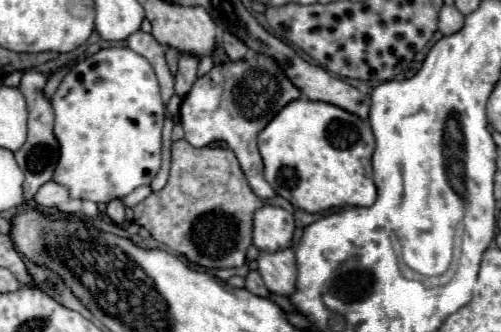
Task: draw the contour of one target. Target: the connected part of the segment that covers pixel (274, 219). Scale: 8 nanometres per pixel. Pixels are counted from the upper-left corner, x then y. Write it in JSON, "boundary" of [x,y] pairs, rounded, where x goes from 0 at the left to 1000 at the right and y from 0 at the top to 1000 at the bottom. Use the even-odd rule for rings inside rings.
{"boundary":[[[521,620],[505,657],[505,735],[517,753],[553,759],[581,741],[585,645],[557,620]]]}

